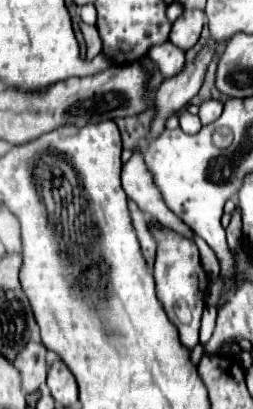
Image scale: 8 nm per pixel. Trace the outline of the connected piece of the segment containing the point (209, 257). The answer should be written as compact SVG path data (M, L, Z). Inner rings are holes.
M194 236L194 238L196 238L196 246L198 246L198 250L200 250L200 258L202 258L202 266L204 266L206 274L208 274L212 280L216 280L220 268L218 268L218 260L216 260L214 252L210 250L210 246L208 246L202 238L198 238L198 236Z

